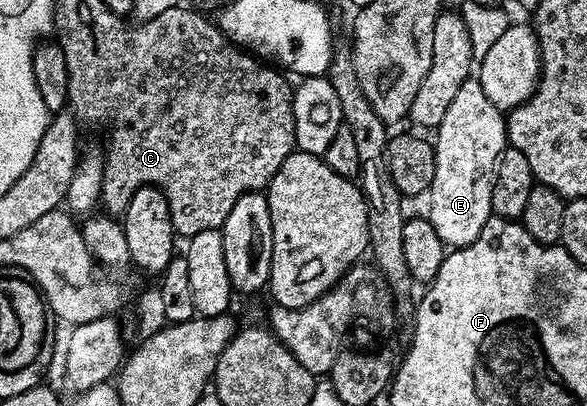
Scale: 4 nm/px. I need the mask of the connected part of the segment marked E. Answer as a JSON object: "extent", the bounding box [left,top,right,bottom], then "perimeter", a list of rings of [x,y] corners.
{"extent":[426,79,506,247],"perimeter":[[[469,79],[458,87],[458,95],[450,102],[442,123],[434,131],[436,170],[427,194],[426,216],[434,223],[434,231],[445,246],[459,247],[474,243],[486,227],[492,211],[492,184],[496,165],[506,148],[506,117],[502,110],[482,91],[479,80]]]}

